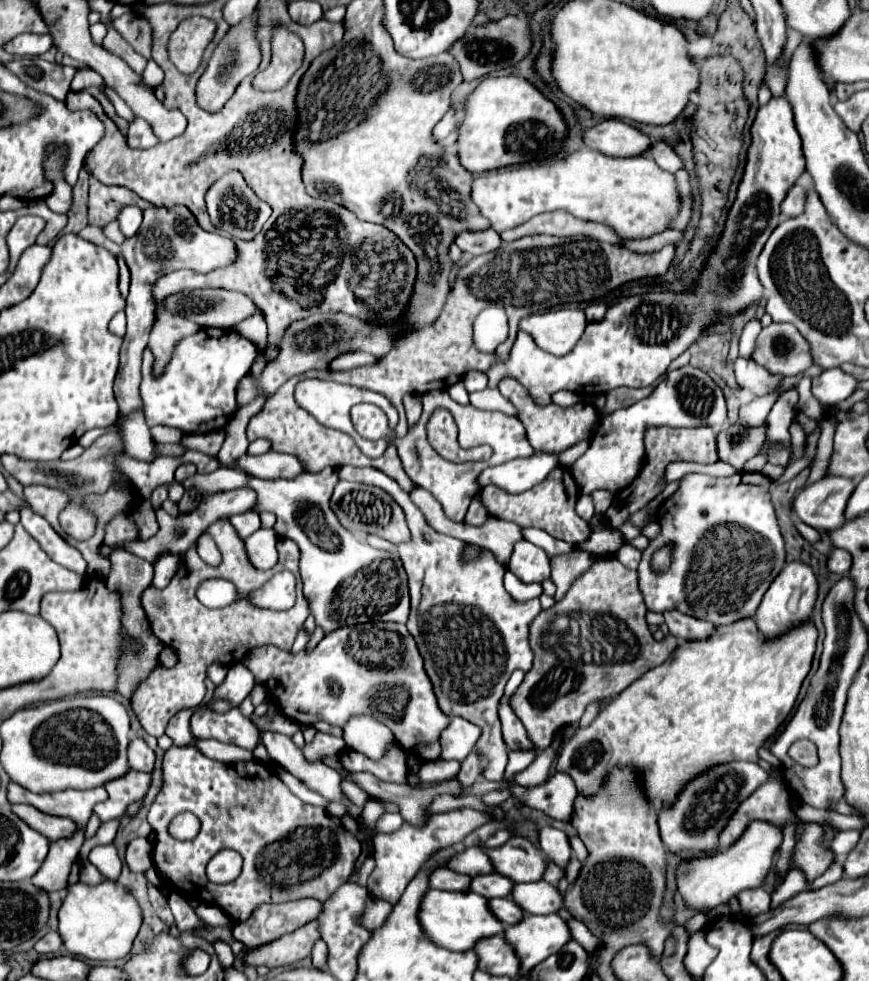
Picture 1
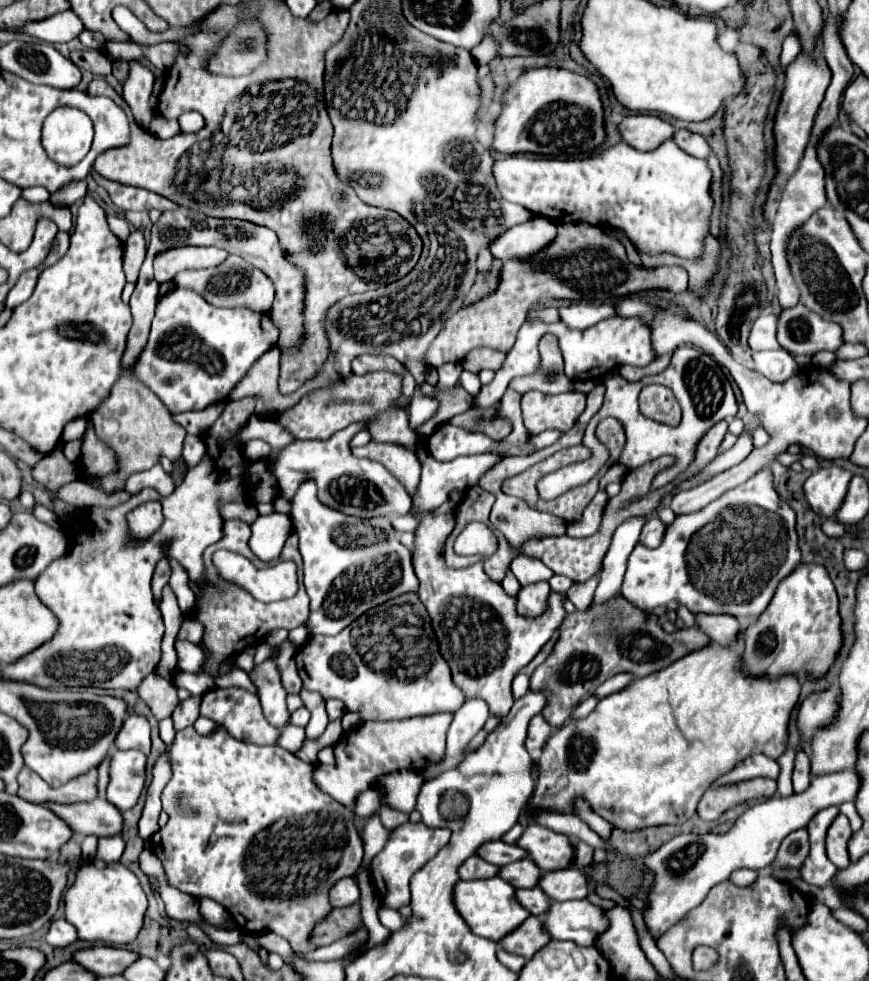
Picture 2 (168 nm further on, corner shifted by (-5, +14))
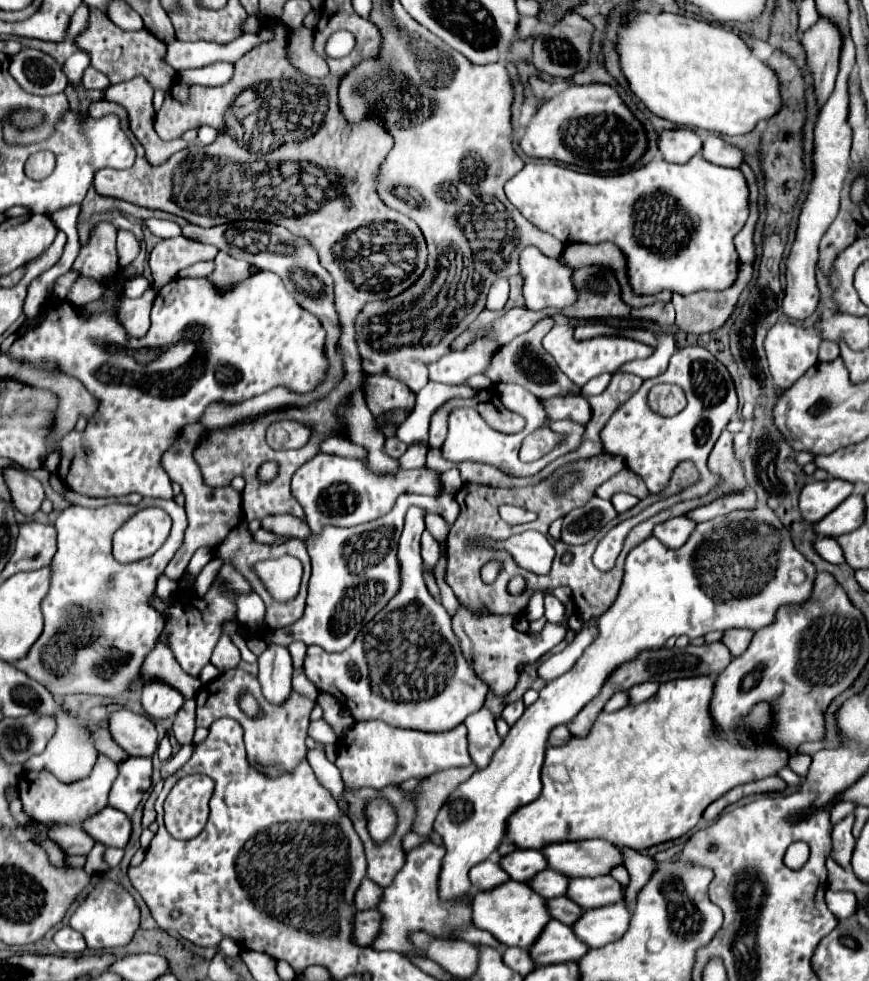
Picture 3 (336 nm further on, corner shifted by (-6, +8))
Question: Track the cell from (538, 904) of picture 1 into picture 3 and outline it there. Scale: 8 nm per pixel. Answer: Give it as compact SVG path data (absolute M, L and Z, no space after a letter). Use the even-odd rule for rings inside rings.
M611 875L569 879L565 897L577 903L585 911L591 907L601 907L601 905L623 901L623 887Z

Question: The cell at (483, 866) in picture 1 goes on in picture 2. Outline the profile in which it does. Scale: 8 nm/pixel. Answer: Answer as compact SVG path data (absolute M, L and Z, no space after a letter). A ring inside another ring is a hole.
M490 841L478 849L478 857L490 861L492 865L502 867L502 865L510 865L514 861L526 859L528 853L518 845L508 845L504 841Z

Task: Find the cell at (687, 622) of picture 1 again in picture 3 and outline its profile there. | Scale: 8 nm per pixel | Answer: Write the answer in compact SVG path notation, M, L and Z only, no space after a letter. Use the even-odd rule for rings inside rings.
M725 629L723 637L721 637L721 643L725 643L727 649L731 651L731 655L737 657L747 649L747 643L751 641L751 635L753 635L753 631L749 631L749 629Z

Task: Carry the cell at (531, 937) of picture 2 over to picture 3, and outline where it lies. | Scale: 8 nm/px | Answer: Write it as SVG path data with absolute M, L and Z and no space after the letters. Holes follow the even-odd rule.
M551 919L541 933L543 935L539 935L539 939L527 949L537 965L565 963L571 959L579 961L589 951L587 945L575 939L571 927L561 921Z

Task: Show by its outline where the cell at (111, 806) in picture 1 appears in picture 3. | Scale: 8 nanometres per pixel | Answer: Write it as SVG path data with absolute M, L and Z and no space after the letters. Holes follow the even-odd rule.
M129 757L119 765L119 775L109 793L109 805L133 815L143 793L151 785L151 759L149 757Z

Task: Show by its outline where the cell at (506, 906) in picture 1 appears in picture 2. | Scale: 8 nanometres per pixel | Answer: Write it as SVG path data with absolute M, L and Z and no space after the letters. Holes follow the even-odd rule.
M534 887L534 889L518 889L516 891L516 897L536 917L544 915L550 909L550 897L540 887Z

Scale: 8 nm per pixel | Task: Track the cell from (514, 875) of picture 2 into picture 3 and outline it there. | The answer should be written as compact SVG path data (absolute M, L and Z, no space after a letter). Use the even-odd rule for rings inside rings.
M543 869L539 871L531 881L527 881L535 893L539 893L541 897L545 899L551 899L551 897L559 897L559 895L565 895L565 889L567 889L567 883L569 879L553 869Z

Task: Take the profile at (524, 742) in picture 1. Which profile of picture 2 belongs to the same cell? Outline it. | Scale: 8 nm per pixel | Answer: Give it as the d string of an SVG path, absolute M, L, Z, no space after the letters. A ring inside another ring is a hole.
M536 715L532 721L530 721L530 727L528 727L528 739L526 739L526 749L532 753L532 757L536 757L534 753L538 753L542 749L542 745L546 743L546 739L550 737L552 733L552 727L544 721L542 715Z

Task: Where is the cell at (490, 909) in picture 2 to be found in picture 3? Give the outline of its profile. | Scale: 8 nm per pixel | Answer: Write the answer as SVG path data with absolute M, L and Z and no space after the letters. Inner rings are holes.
M509 879L507 883L489 889L489 891L477 891L473 895L473 925L477 929L483 929L491 933L501 945L505 947L531 947L531 943L539 937L543 927L549 921L549 913L545 907L545 899L537 895L527 883L519 883Z

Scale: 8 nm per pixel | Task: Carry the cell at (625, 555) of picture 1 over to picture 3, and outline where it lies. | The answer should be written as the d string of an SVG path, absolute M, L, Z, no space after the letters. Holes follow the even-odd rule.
M675 517L675 519L669 519L665 523L655 525L653 537L657 537L667 547L675 549L675 547L681 547L689 539L693 529L695 529L693 521L689 521L687 517Z

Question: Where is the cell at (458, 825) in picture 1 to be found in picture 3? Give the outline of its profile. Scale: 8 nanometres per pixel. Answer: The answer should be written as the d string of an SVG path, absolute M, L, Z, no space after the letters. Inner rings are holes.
M425 841L405 855L405 865L401 871L393 877L393 883L383 887L381 901L377 905L377 911L381 913L381 929L373 943L369 945L375 951L397 951L397 953L417 953L407 943L407 931L415 931L415 927L423 927L425 931L435 931L439 937L447 937L453 927L471 923L471 895L465 895L465 899L459 899L455 907L443 907L439 903L439 895L435 891L435 883L439 879L439 867L441 859L445 855L445 847L435 845L431 841Z

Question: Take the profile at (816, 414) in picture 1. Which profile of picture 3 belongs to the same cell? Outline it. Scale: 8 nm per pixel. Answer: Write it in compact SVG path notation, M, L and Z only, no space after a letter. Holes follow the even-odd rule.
M823 341L819 345L819 361L833 361L839 357L839 345L831 341Z

